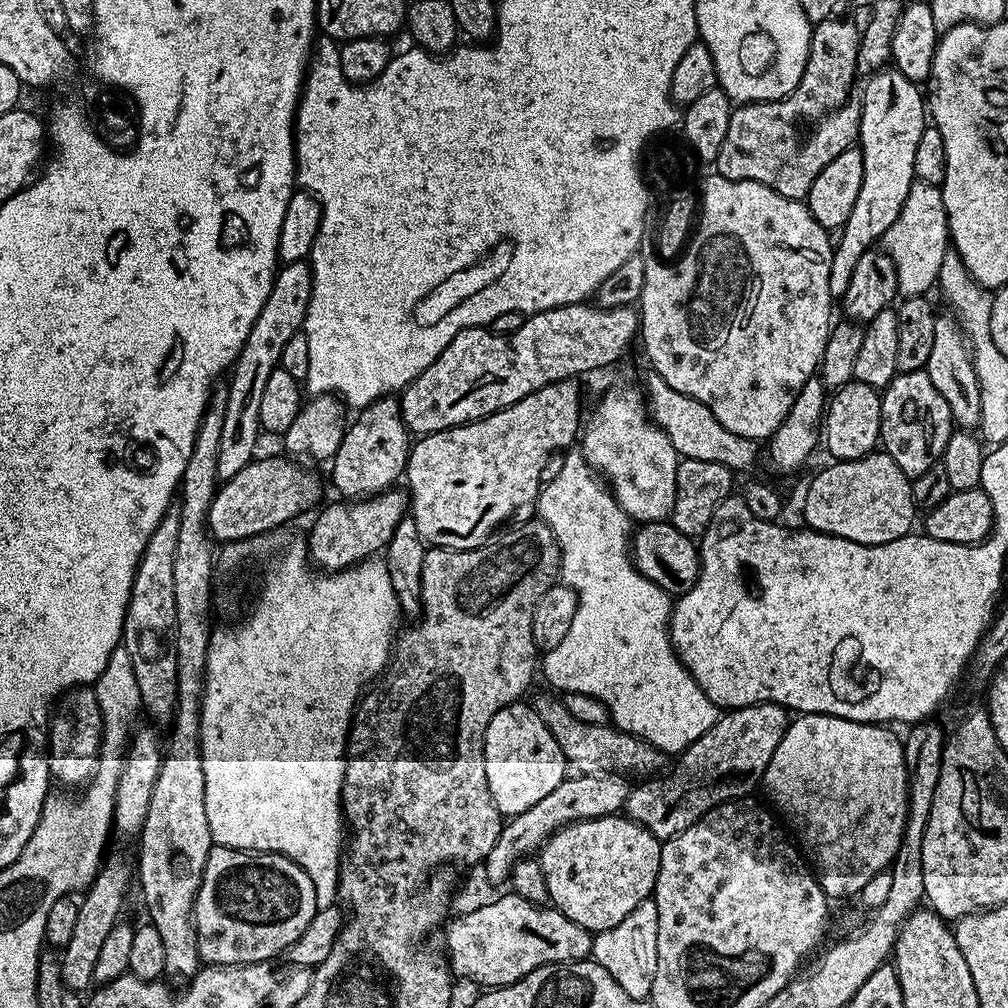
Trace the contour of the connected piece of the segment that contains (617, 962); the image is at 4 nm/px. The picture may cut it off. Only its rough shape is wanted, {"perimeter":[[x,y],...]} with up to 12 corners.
{"perimeter":[[642,901],[592,937],[596,960],[647,1000],[658,966],[658,906]]}

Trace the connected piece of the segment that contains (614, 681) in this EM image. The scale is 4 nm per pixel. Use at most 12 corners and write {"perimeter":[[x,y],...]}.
{"perimeter":[[583,452],[534,501],[577,594],[544,676],[683,753],[718,709]]}

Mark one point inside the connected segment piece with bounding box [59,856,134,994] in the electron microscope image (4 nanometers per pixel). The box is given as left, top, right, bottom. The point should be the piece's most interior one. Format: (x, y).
(100, 910)

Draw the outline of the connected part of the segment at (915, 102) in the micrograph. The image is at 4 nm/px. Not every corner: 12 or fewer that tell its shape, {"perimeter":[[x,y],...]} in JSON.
{"perimeter":[[895,70],[864,85],[862,190],[832,249],[843,297],[916,180],[926,96]]}

